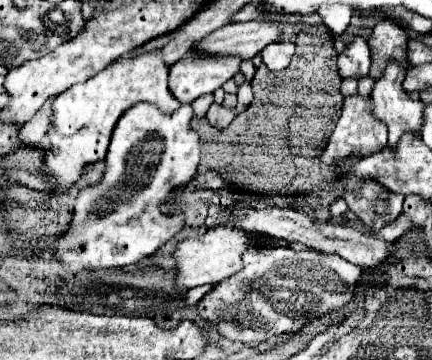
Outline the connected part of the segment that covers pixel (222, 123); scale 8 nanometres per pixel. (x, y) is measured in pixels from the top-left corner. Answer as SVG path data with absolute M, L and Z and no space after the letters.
M212 103L210 105L210 109L208 109L208 113L206 113L206 117L208 117L208 121L214 125L214 127L226 127L226 125L230 125L232 121L234 121L234 117L236 117L236 109L228 109L228 107L224 107L224 105L218 105L218 103Z

